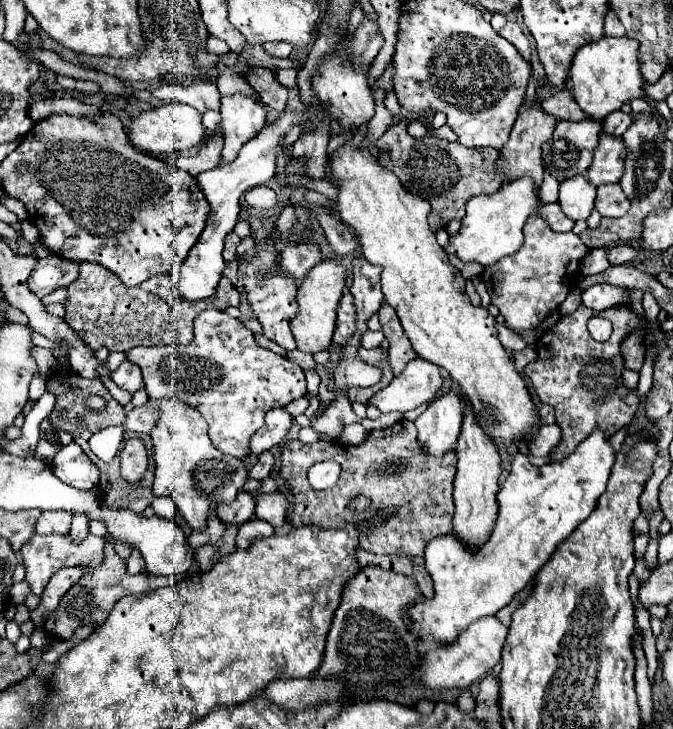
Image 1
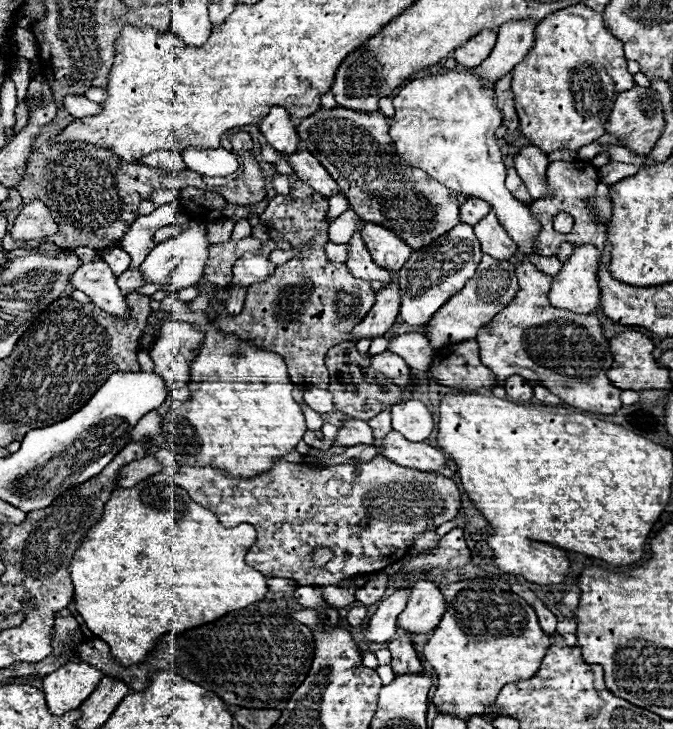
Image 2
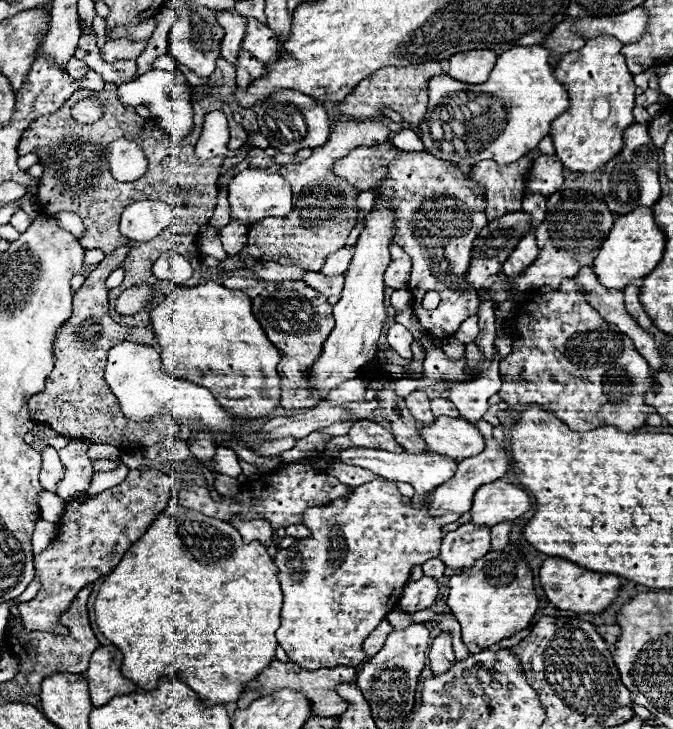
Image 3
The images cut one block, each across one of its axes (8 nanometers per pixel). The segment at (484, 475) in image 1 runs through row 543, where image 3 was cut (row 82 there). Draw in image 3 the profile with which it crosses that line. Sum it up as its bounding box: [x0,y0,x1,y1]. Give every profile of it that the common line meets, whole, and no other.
[448,50,496,84]

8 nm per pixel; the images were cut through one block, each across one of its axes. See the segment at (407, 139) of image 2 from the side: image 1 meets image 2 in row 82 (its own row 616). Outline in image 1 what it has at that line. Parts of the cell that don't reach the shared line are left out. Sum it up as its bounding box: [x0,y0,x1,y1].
[408,430,614,644]

